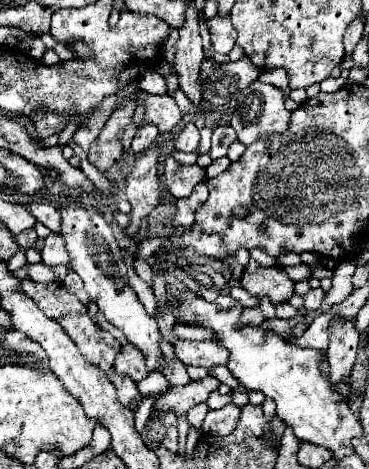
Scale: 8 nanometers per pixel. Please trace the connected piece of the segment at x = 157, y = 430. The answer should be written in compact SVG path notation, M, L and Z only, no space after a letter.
M153 411L149 417L149 423L145 425L141 433L143 441L149 449L165 447L173 453L177 451L177 415L173 411Z

